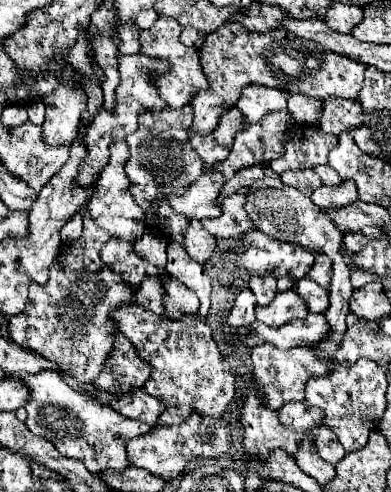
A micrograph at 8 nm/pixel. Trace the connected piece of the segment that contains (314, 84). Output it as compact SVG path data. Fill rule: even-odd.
M227 22L217 32L209 34L199 48L199 62L209 80L209 90L199 92L191 108L195 112L189 132L209 134L217 128L223 112L235 106L245 86L269 86L285 92L299 92L311 98L357 98L363 88L365 64L349 60L337 52L329 52L311 40L289 36L285 30L269 30L265 34L249 32L241 22Z

